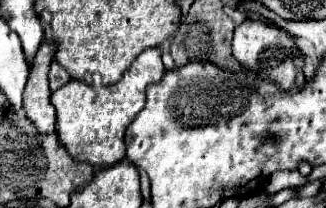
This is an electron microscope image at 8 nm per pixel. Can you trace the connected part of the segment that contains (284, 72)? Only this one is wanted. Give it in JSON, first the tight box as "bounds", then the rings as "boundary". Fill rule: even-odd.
{"bounds":[232,19,306,91],"boundary":[[[246,19],[234,29],[232,55],[248,71],[254,71],[260,77],[266,77],[272,83],[278,83],[278,87],[282,87],[284,91],[294,87],[298,71],[302,71],[306,65],[302,51],[296,47],[296,39],[288,31],[282,31],[276,25],[266,25],[262,21],[250,21],[250,19]]]}

